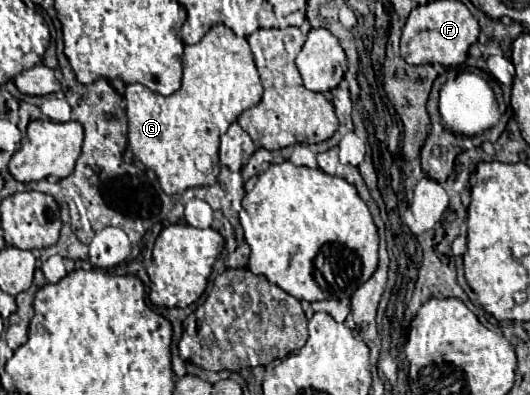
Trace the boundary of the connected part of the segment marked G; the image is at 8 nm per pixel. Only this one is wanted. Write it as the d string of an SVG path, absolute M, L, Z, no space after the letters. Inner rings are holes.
M224 24L212 26L198 44L184 46L182 62L182 86L172 96L160 96L142 84L128 84L124 92L128 118L128 146L134 152L136 160L140 160L146 168L156 172L160 186L166 194L182 194L188 188L216 184L220 174L218 146L222 134L226 134L228 126L234 124L244 110L256 106L262 100L262 84L252 60L250 46L246 38L238 38Z

